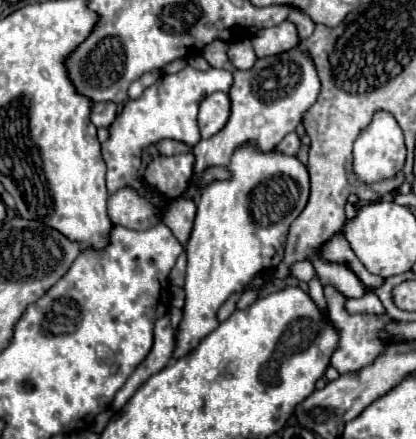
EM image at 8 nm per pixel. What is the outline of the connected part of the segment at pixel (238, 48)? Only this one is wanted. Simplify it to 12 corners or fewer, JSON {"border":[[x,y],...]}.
{"border":[[250,40],[230,42],[228,58],[238,70],[256,62]]}

